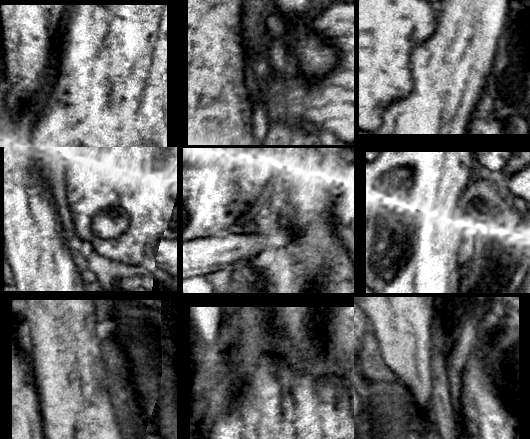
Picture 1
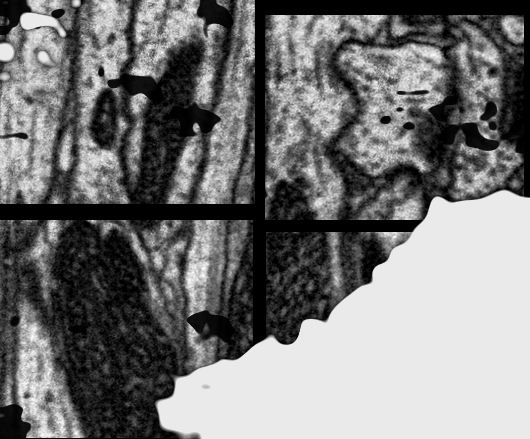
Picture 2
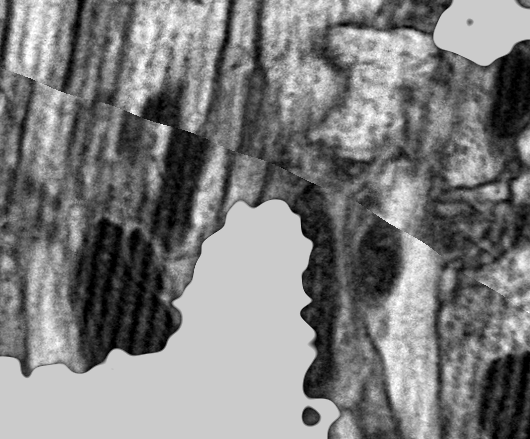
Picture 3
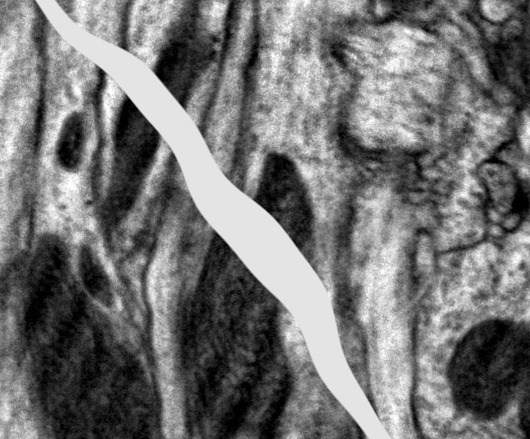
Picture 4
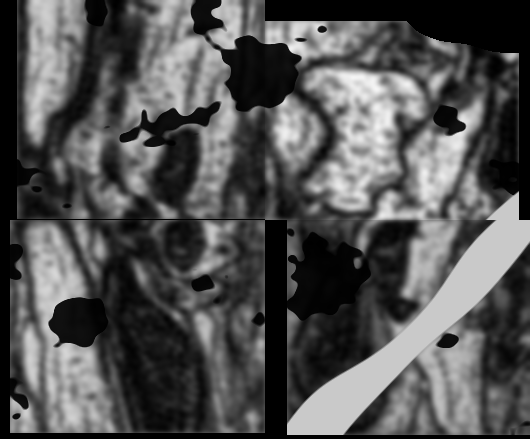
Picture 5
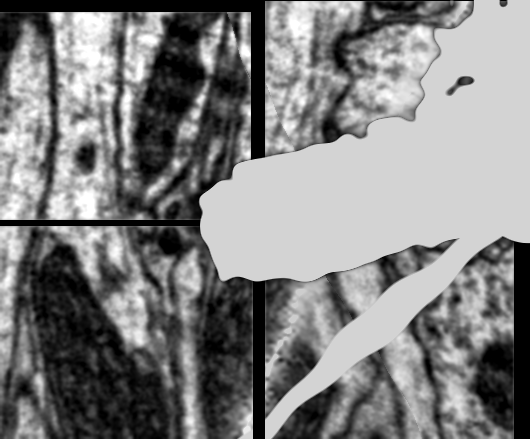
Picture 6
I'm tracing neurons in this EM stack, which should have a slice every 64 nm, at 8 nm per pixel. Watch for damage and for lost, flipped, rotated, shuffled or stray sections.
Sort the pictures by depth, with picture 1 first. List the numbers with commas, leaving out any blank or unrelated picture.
1, 5, 3, 2, 4, 6

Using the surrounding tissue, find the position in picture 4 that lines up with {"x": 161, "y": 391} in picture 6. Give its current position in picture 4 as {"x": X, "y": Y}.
{"x": 139, "y": 384}

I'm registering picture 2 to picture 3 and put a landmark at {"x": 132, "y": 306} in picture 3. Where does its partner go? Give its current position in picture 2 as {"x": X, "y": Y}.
{"x": 113, "y": 305}

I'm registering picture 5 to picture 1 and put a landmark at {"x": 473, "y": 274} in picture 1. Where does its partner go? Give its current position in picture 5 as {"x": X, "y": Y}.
{"x": 482, "y": 324}

